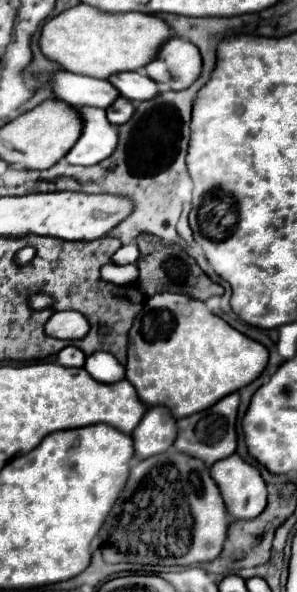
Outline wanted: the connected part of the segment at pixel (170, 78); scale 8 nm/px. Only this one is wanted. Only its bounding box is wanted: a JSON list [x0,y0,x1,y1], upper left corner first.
[144,37,202,91]

